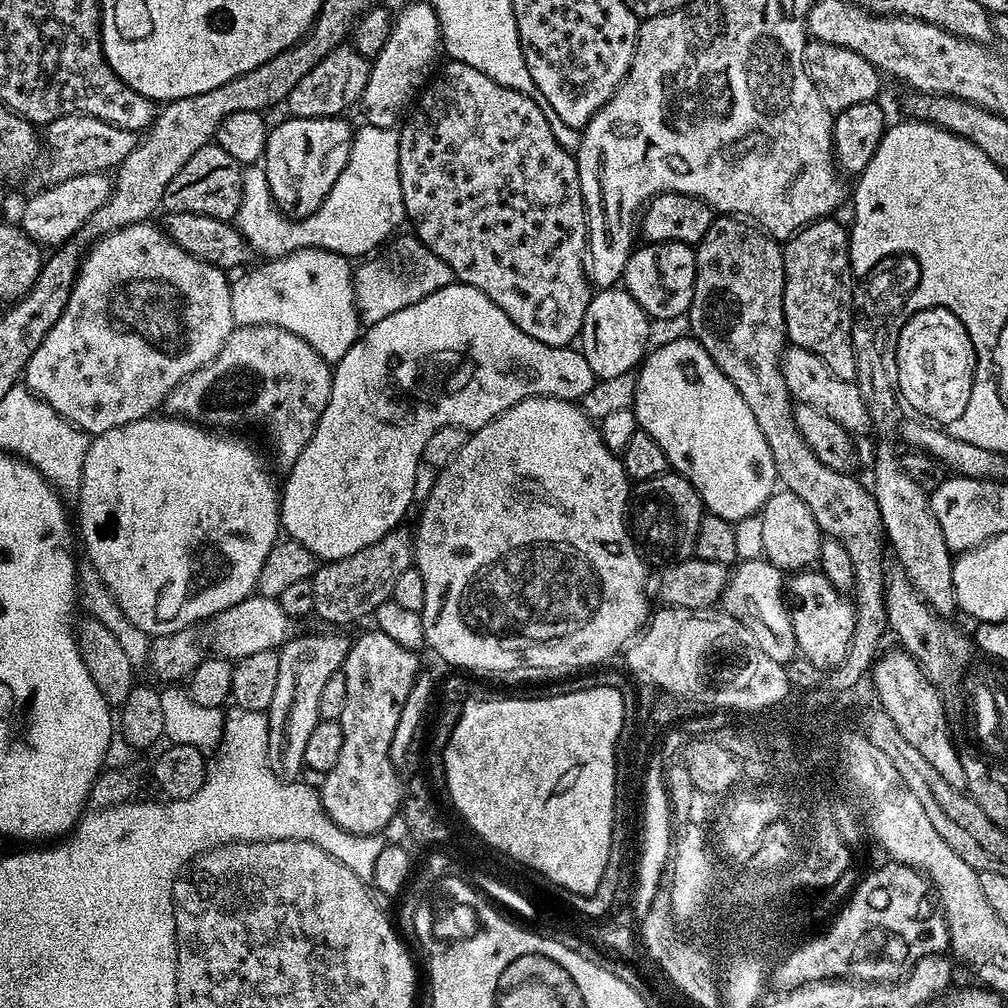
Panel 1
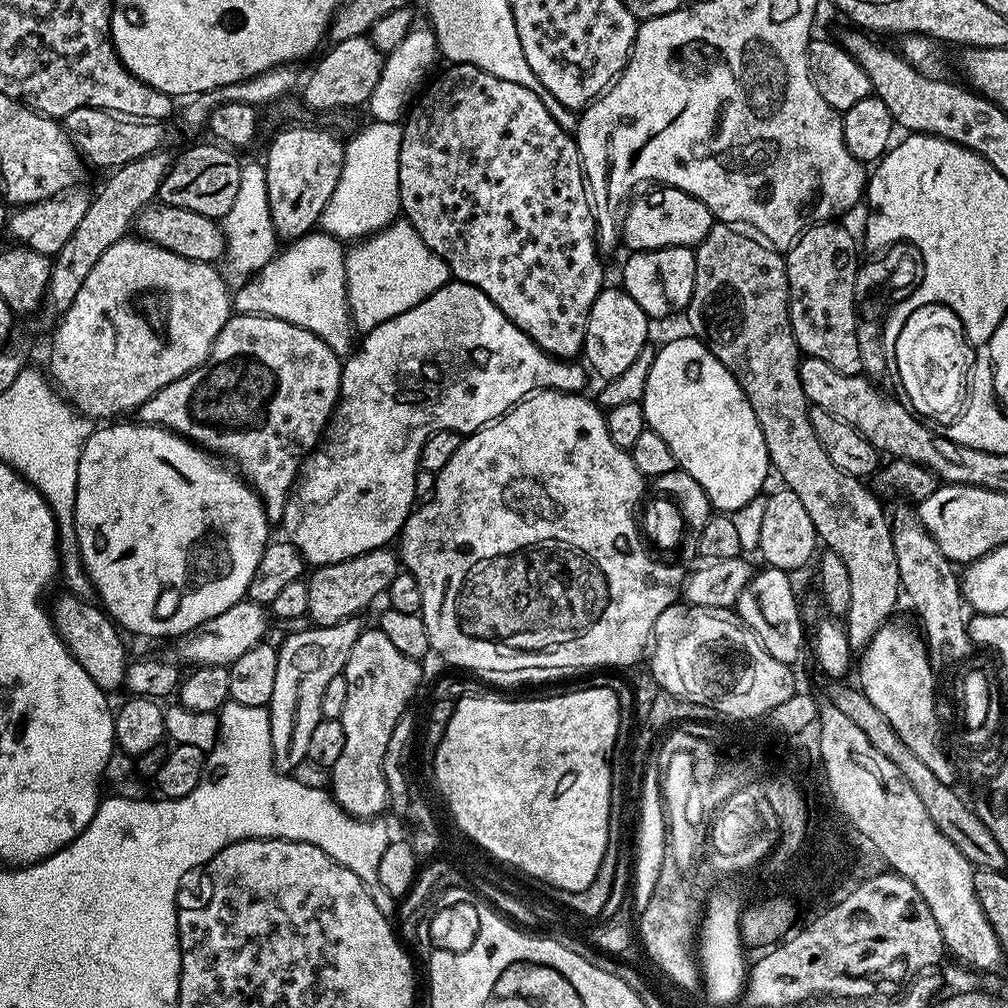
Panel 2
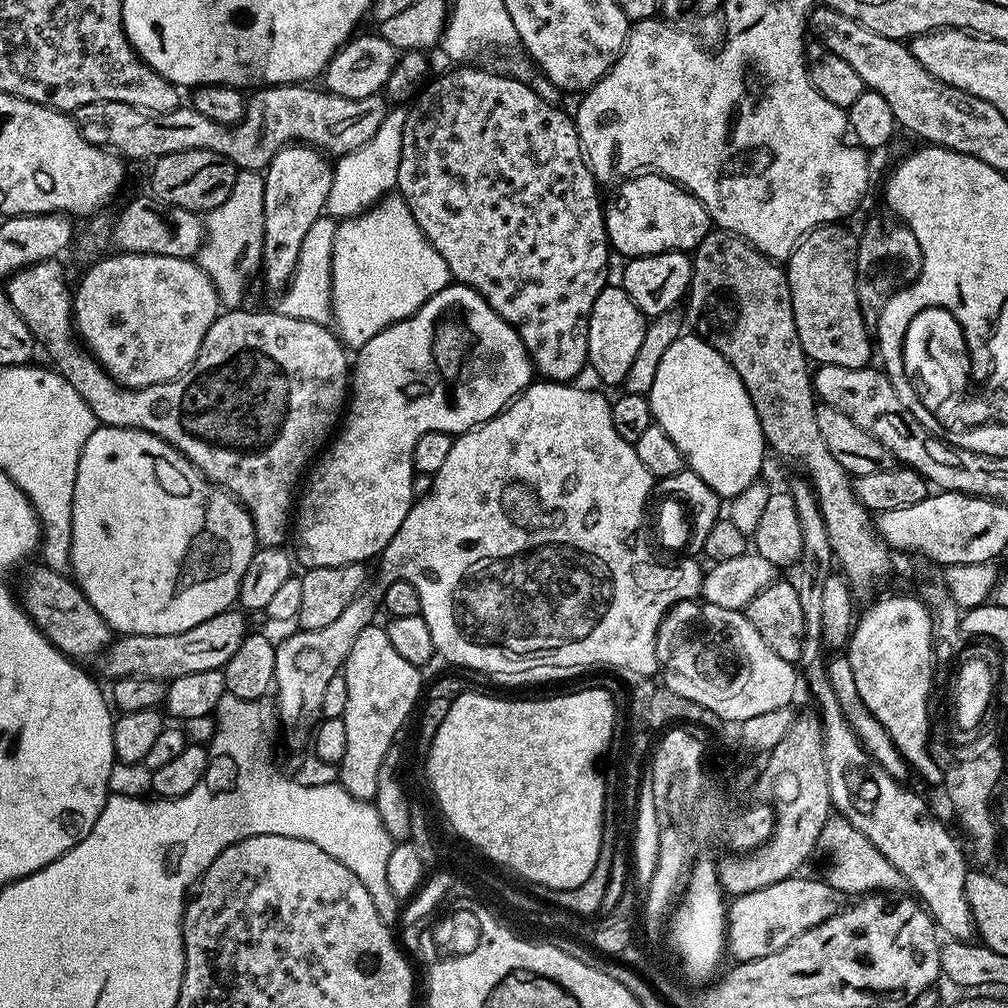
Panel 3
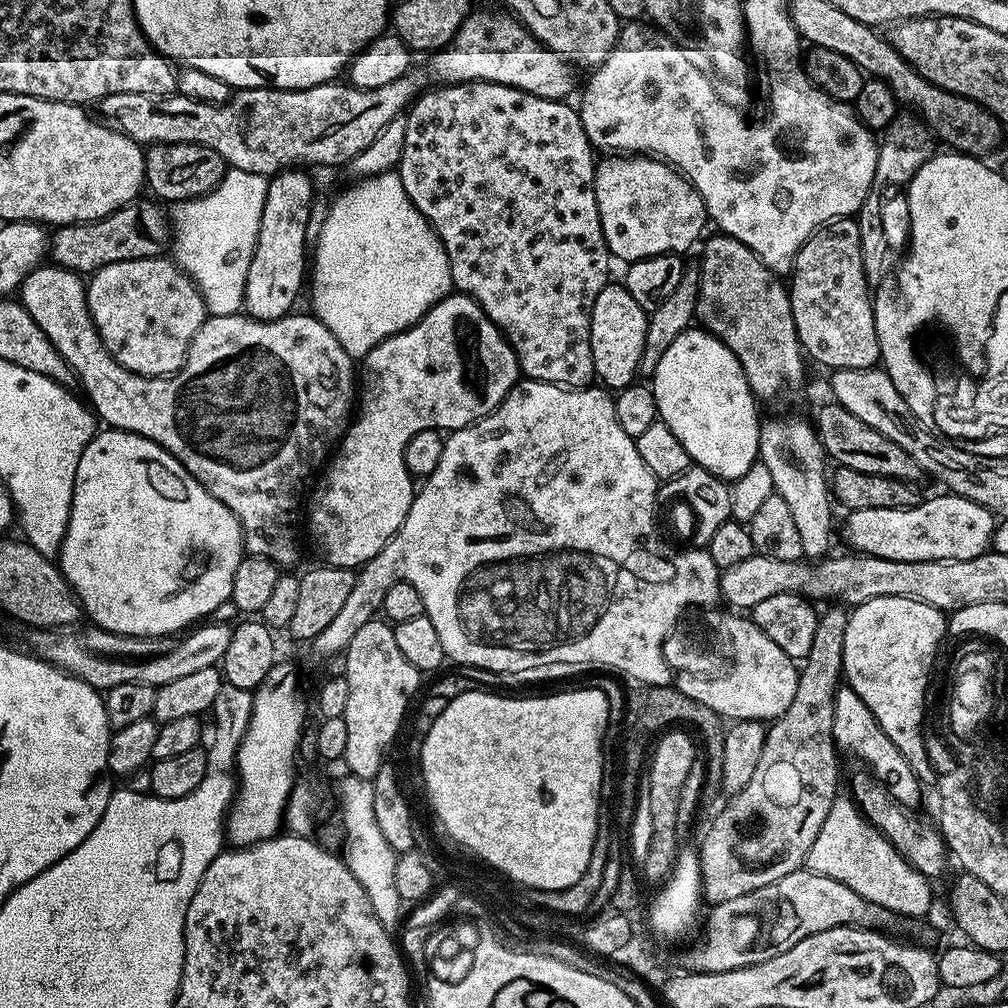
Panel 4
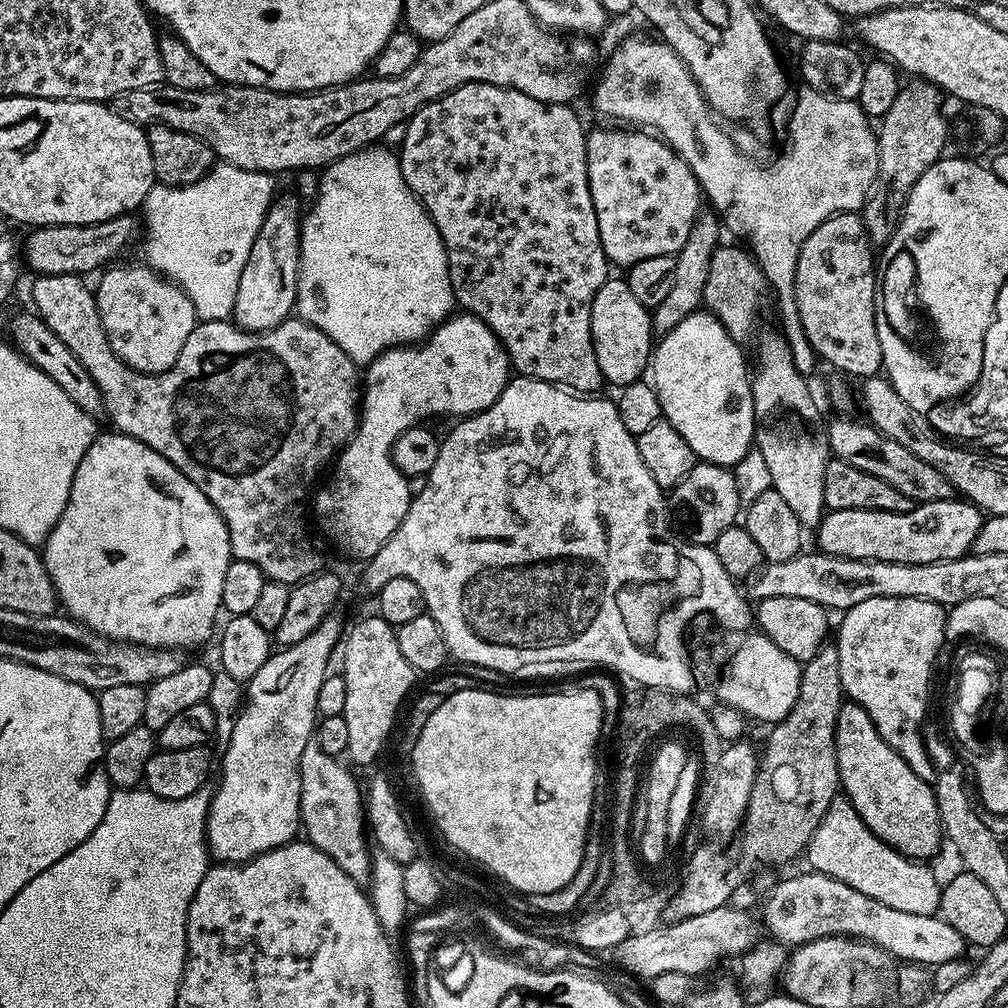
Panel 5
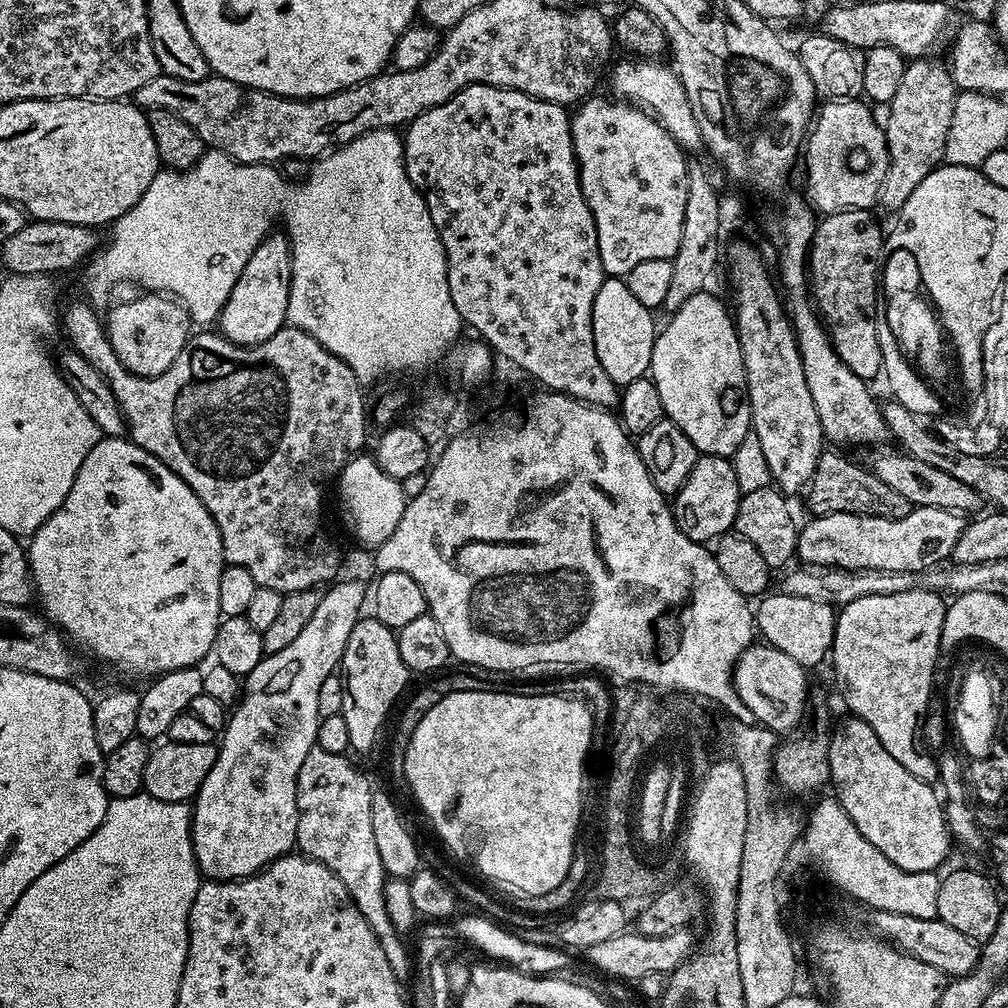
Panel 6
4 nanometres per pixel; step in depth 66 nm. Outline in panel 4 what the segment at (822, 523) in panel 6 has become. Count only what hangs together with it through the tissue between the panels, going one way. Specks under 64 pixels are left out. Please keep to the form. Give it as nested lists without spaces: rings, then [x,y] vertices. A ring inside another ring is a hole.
[[[951,494],[925,499],[910,510],[858,510],[847,513],[844,536],[849,549],[865,556],[890,558],[902,562],[927,560],[965,560],[978,558],[992,548],[997,517],[986,506]]]

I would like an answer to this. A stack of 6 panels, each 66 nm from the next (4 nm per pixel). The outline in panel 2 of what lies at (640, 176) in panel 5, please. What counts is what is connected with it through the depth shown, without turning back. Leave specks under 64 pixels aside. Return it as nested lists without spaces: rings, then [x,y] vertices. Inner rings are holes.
[[[656,186],[651,190],[653,192],[648,192],[645,196],[637,195],[627,205],[626,211],[623,213],[622,240],[625,245],[629,244],[629,249],[637,252],[649,252],[655,248],[692,248],[700,244],[702,238],[706,238],[706,234],[711,230],[714,223],[714,217],[711,210],[702,201],[677,188]]]

